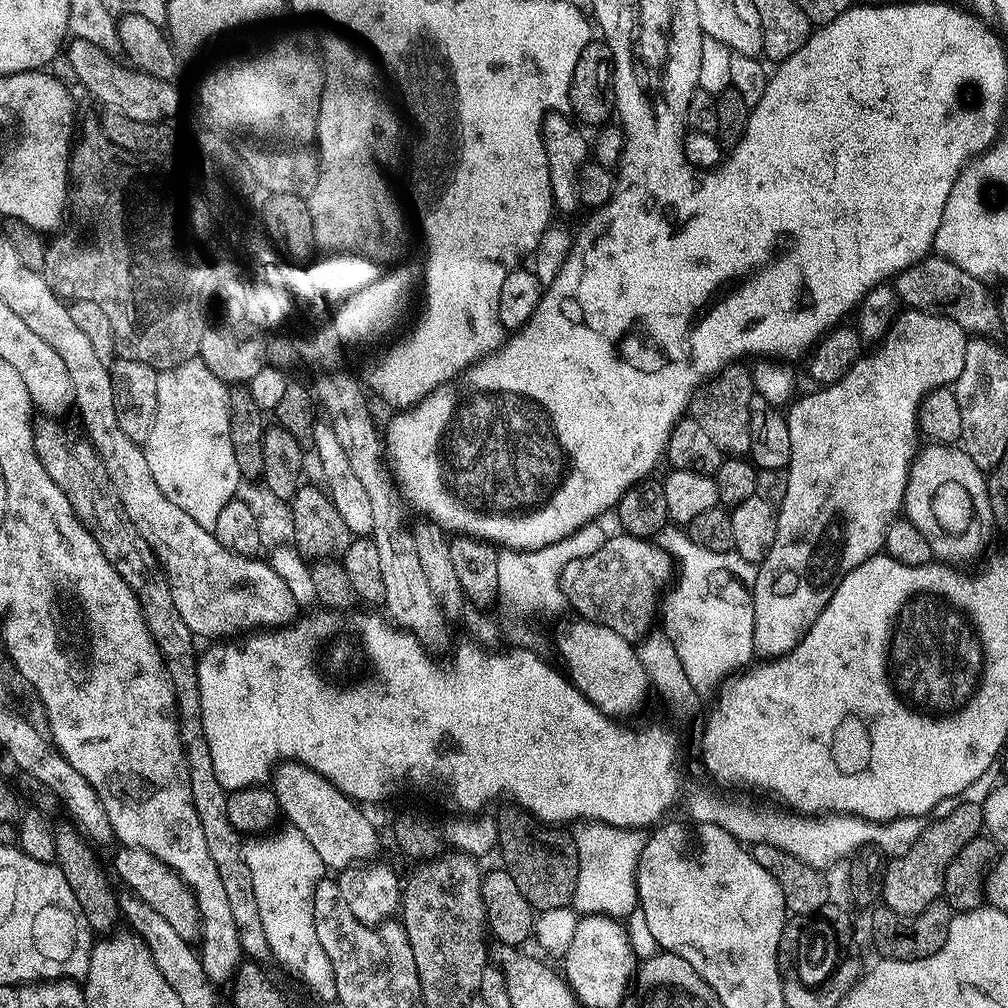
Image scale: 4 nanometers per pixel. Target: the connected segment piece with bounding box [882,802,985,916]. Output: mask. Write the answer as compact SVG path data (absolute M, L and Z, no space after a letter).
M960 802L957 805L957 808L949 816L944 816L941 820L934 821L929 828L927 825L921 831L918 842L914 842L910 846L910 850L905 856L893 859L885 867L884 894L882 897L883 907L894 910L899 916L917 916L919 912L926 910L926 906L930 906L935 900L941 899L944 890L944 875L950 866L950 862L954 862L958 850L962 850L962 846L966 846L966 842L970 842L985 831L983 804Z

